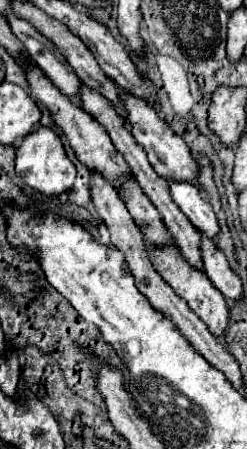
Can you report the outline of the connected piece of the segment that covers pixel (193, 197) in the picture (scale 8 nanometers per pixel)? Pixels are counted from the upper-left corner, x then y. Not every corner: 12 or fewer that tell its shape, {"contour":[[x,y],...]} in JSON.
{"contour":[[168,181],[174,203],[216,243],[220,225],[212,205],[190,183]]}

